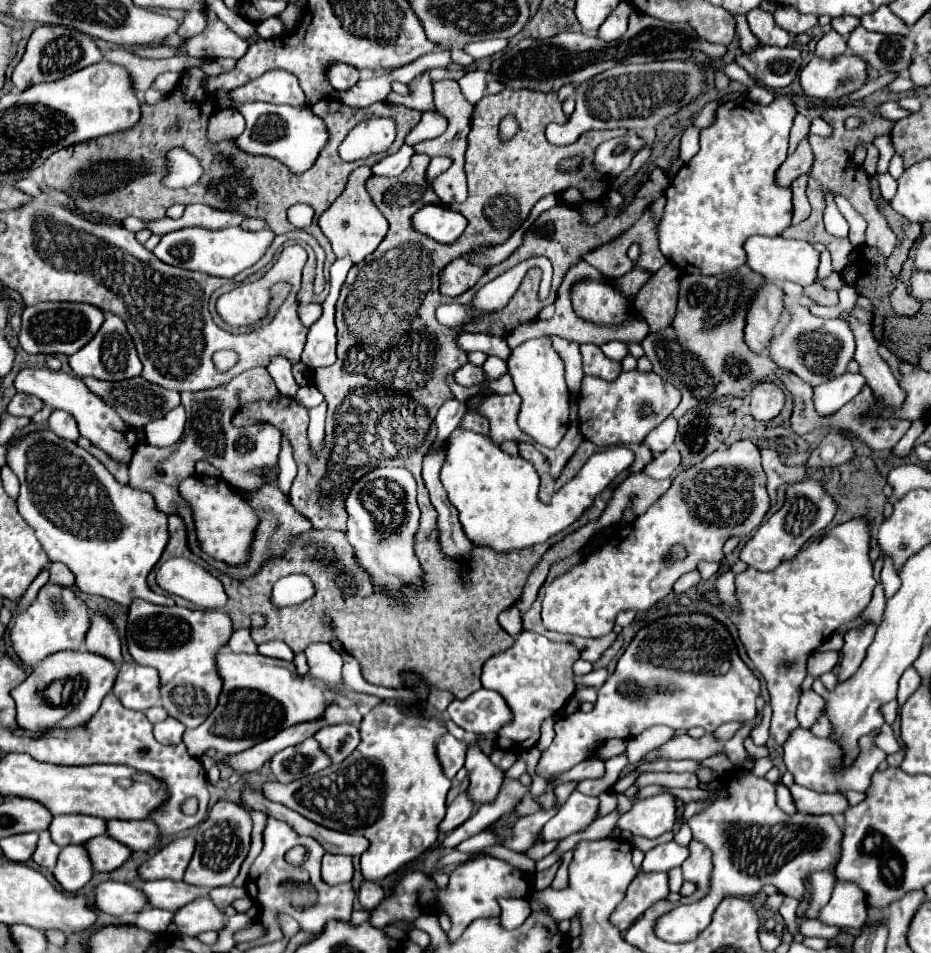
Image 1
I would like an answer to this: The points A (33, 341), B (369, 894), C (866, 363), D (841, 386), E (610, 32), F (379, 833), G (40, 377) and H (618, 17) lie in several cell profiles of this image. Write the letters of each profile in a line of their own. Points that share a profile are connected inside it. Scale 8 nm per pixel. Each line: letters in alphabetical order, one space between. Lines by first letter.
A
B
C
D
E H
F
G

